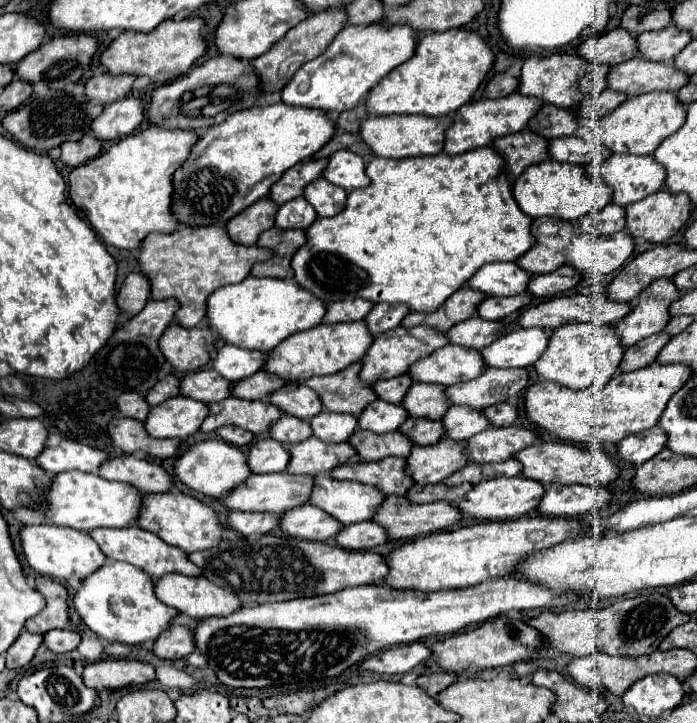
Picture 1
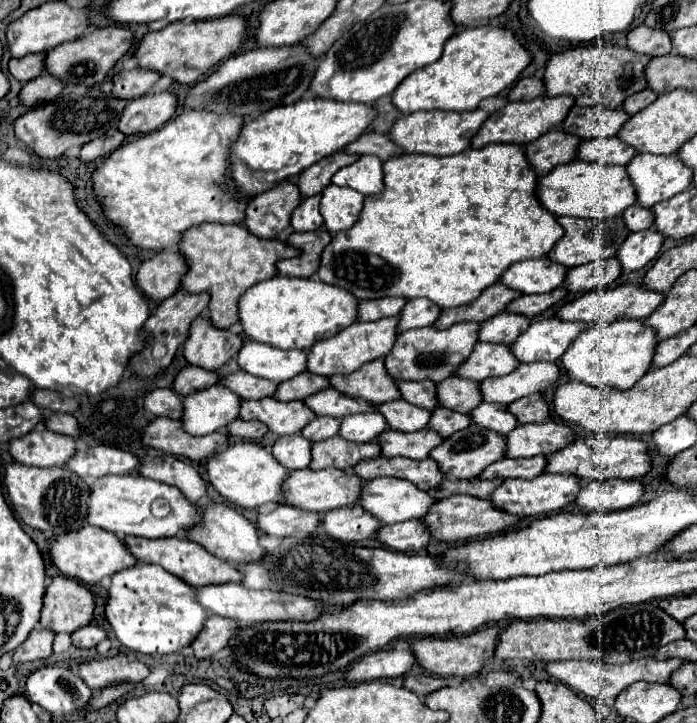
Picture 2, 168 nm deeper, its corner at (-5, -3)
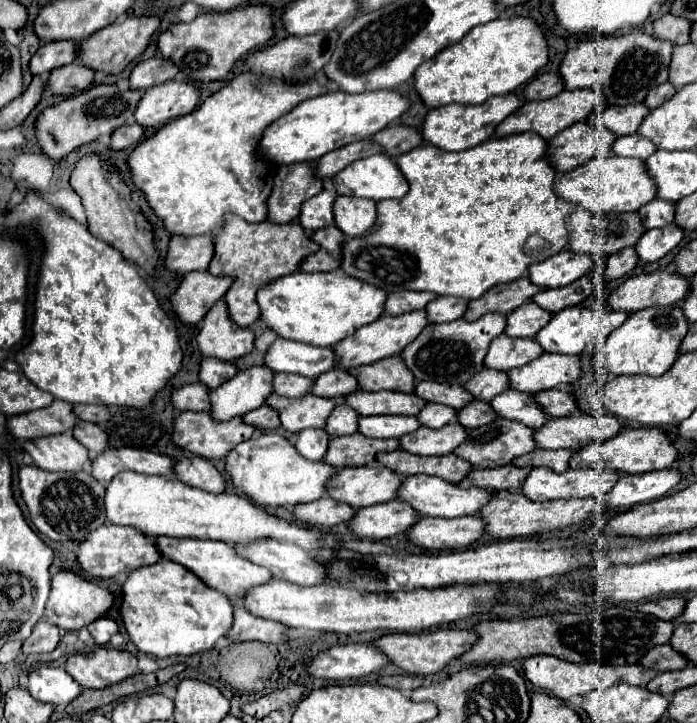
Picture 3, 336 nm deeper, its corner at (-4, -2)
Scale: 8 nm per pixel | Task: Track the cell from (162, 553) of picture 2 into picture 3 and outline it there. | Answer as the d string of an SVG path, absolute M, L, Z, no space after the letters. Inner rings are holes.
M158 537L156 539L160 553L176 561L184 567L188 567L192 573L196 573L200 579L208 581L210 587L216 587L216 591L228 595L232 601L234 599L244 599L246 591L258 585L264 585L272 579L272 573L256 563L250 563L242 555L236 553L236 549L230 543L224 541L212 541L212 539L176 539L176 537Z

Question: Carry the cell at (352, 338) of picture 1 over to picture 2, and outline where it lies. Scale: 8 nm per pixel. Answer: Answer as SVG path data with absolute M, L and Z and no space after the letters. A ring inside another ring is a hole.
M381 318L375 322L355 322L335 336L315 342L307 352L307 372L319 376L333 376L333 374L351 374L365 362L383 358L385 352L393 348L397 336L397 318Z

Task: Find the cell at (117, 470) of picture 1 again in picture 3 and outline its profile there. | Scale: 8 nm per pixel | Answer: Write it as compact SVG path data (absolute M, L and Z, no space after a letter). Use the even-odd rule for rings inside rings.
M204 457L182 459L180 463L176 463L176 477L186 485L206 489L210 493L226 491L226 481L222 473Z

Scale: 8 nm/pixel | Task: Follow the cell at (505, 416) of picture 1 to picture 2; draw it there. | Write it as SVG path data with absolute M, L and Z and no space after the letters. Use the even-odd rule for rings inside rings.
M519 398L517 402L511 402L507 408L517 418L519 424L543 422L549 414L549 406L541 398Z

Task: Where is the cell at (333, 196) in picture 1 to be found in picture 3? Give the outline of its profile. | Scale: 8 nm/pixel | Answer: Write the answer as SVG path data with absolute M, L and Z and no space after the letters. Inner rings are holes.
M344 197L336 199L336 225L350 237L358 237L376 223L376 201Z

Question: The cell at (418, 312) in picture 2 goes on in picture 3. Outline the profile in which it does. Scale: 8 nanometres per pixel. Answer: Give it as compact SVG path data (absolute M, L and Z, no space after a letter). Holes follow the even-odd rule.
M438 297L432 303L428 303L426 313L430 323L446 323L460 319L468 309L468 301L456 299L456 297Z

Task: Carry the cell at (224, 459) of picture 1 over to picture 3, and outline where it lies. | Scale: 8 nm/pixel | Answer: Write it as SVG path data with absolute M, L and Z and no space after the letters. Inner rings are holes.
M266 431L236 445L226 457L226 471L234 487L240 489L248 499L254 499L254 503L260 503L262 507L296 507L300 503L320 499L326 493L326 483L336 473L336 467L324 461L304 459L286 437Z

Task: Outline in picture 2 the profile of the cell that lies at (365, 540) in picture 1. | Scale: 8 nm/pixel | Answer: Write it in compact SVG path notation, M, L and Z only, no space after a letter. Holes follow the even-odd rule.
M409 520L401 524L381 526L381 530L375 532L375 540L397 552L413 552L425 548L431 538L421 520Z

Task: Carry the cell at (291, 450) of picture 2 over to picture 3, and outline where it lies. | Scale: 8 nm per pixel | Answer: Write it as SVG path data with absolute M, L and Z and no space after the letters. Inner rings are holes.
M304 429L298 433L296 449L312 461L320 461L328 449L330 435L324 429Z

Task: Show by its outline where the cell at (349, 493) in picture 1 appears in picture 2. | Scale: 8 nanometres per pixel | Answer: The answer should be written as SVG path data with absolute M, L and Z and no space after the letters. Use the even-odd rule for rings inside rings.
M373 478L361 488L361 496L353 506L363 508L383 524L405 522L425 516L433 498L417 490L409 480L401 478Z

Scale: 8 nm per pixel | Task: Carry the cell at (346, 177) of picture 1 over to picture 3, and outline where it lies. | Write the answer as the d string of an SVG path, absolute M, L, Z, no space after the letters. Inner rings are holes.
M386 153L358 159L334 175L332 183L340 195L374 201L400 199L408 193L406 177L396 167L396 161Z

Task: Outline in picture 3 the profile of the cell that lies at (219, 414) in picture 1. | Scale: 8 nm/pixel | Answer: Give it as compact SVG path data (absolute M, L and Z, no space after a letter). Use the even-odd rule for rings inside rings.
M272 395L268 397L266 405L280 413L280 421L286 431L298 433L308 427L324 427L336 405L336 399L324 399L318 395L306 395L300 399Z

